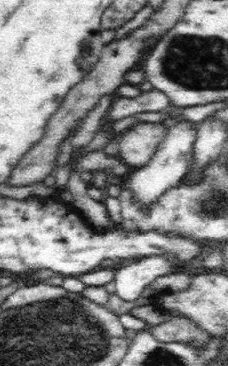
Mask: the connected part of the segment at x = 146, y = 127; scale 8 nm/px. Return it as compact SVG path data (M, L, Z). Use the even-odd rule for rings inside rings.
M139 123L121 134L117 156L131 170L147 166L167 134L158 123Z

